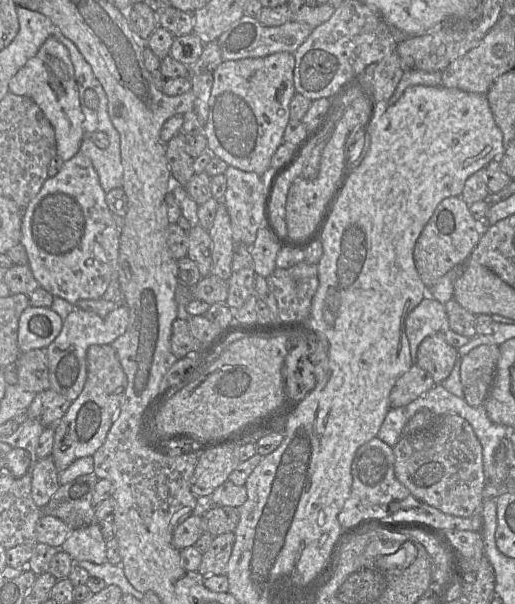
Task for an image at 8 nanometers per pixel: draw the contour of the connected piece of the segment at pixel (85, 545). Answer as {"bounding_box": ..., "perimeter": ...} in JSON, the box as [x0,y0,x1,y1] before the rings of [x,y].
{"bounding_box":[61,524,106,564],"perimeter":[[[99,524],[74,529],[67,536],[61,548],[74,561],[89,561],[103,564],[106,558],[106,541],[104,540]]]}

